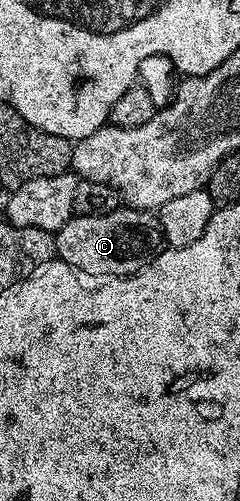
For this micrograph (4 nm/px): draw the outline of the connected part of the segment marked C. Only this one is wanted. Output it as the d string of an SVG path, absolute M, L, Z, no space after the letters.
M131 207L115 209L114 212L108 215L90 215L89 217L77 217L74 215L61 229L55 230L54 236L56 239L56 257L59 260L66 262L67 265L74 267L78 271L86 271L90 275L98 275L99 277L129 277L131 273L139 273L157 253L161 252L162 246L165 244L164 232L160 230L159 216L147 209L134 209Z

